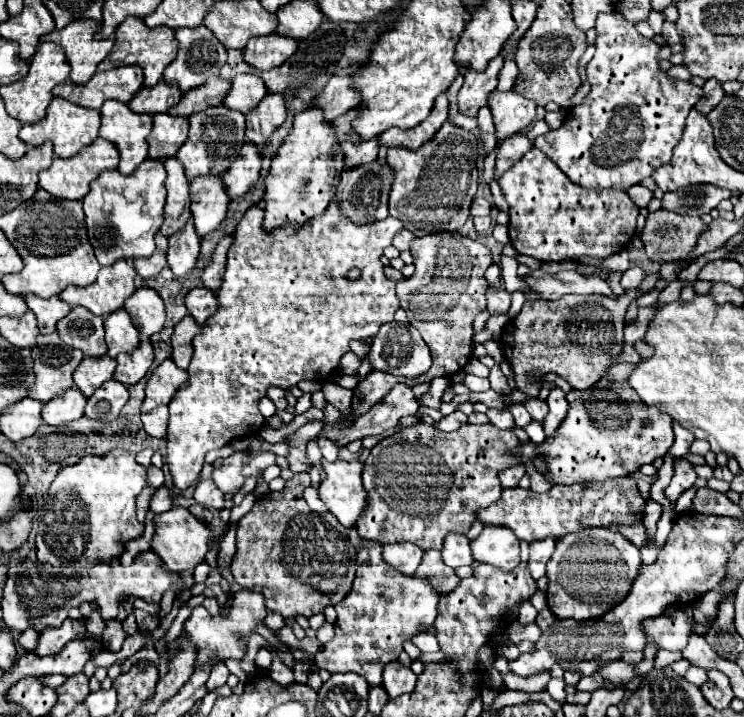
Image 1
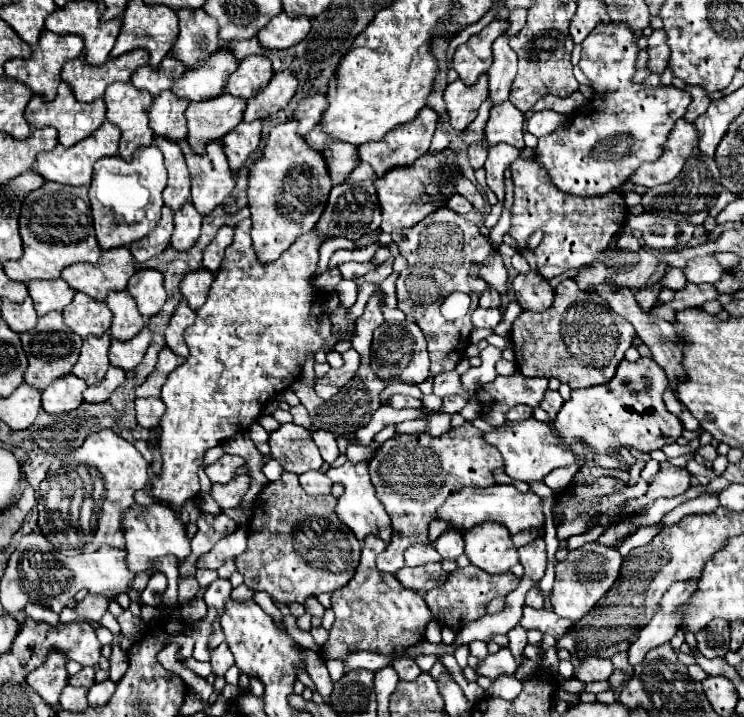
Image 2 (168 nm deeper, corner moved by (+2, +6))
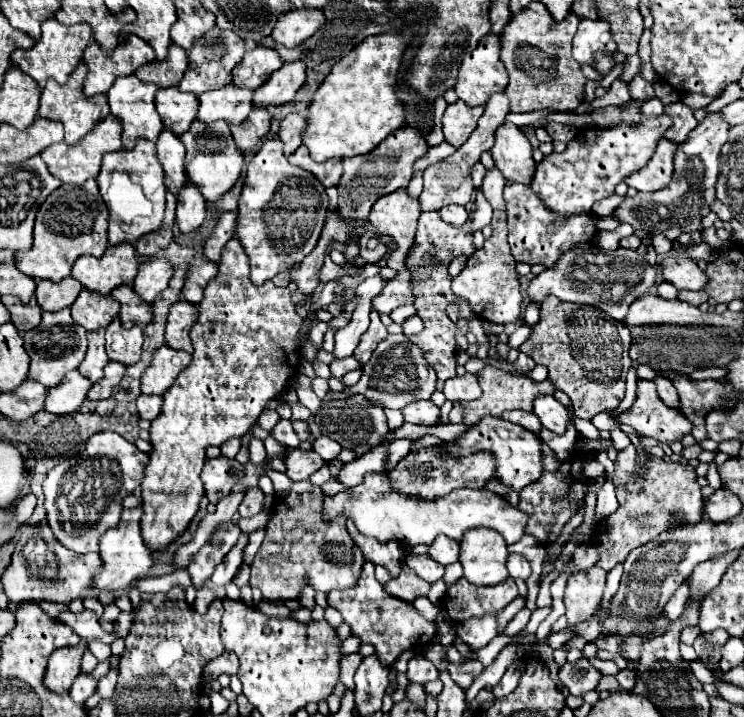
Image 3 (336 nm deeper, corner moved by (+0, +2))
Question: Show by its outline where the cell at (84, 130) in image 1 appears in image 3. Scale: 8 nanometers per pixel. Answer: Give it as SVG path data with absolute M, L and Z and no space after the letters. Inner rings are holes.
M79 64L73 70L73 76L69 76L67 84L61 86L55 80L47 80L43 94L41 94L41 100L39 100L39 116L61 122L65 126L65 142L67 144L77 144L83 136L87 136L93 130L93 126L97 122L101 122L109 116L109 104L107 104L105 94L97 94L93 98L87 98L83 94L85 76L87 76L87 68L85 68L85 64Z

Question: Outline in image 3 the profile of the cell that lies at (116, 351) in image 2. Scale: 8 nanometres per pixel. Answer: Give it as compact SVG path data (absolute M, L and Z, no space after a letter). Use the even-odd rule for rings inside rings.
M115 318L107 326L105 338L107 338L107 356L113 362L121 362L125 366L139 362L141 346L143 346L143 340L145 340L145 334L139 326L125 330L125 328L121 328L119 318Z

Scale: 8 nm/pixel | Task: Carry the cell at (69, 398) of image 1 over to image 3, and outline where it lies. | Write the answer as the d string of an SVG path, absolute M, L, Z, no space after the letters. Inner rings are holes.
M77 370L65 374L65 380L55 388L49 388L45 410L51 414L71 414L77 412L79 406L87 400L87 392L91 390L91 382L81 376Z

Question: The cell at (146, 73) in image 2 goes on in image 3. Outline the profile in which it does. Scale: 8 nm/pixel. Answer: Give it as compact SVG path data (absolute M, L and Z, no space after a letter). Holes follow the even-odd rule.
M175 44L169 46L169 54L163 62L153 60L139 68L135 76L141 82L147 84L157 84L159 88L171 88L181 82L181 76L185 74L187 68L187 52L183 48L177 48Z

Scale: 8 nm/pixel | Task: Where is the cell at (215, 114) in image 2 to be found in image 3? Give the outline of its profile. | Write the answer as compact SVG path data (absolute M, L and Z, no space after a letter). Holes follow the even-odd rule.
M233 84L205 92L199 96L199 112L197 120L203 124L211 124L217 120L225 120L227 124L241 124L245 116L251 112L251 98L253 92L235 88Z

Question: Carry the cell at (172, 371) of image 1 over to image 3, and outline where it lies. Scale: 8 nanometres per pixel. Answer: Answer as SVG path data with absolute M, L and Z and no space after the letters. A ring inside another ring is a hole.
M167 344L155 350L151 366L141 376L141 392L143 394L157 394L163 396L165 390L173 384L177 374L187 368L191 362L191 354L177 352Z

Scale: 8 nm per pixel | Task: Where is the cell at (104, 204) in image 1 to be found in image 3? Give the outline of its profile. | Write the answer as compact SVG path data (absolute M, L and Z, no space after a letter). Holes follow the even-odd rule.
M139 140L133 150L117 150L105 154L97 176L101 198L109 210L109 242L137 242L141 236L161 228L165 210L165 172L157 160L155 144Z

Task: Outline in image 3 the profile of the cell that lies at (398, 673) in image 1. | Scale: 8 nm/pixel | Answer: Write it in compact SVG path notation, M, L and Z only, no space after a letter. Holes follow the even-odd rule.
M415 656L415 658L409 660L407 678L409 678L409 682L425 684L425 682L429 682L429 680L439 678L439 672L437 672L437 668L433 666L433 662L429 662L425 656Z

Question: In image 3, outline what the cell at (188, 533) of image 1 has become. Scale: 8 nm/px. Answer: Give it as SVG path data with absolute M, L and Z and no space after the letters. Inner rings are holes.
M131 508L131 510L123 510L121 514L121 522L117 524L117 528L105 532L99 538L101 544L101 558L103 558L103 572L95 576L95 590L125 590L131 586L131 582L135 582L137 578L145 578L147 570L153 566L153 550L145 544L143 536L141 536L141 508Z

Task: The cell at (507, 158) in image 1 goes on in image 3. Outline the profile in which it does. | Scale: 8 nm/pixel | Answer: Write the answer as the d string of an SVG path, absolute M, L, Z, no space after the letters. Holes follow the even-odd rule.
M497 166L489 168L481 188L483 188L487 202L495 210L493 220L491 220L493 236L489 240L485 240L485 244L479 250L475 250L475 254L467 260L461 274L453 278L453 292L457 296L465 298L481 320L489 320L489 322L497 322L497 324L517 322L519 306L521 306L519 276L517 276L515 260L511 256L509 244L507 244L507 216L505 216L505 202L503 202L503 186L505 186L505 178L501 176L501 170Z

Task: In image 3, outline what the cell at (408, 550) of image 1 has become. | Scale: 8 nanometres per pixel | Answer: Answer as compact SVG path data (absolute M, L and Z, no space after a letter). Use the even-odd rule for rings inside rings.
M409 554L407 556L407 566L411 570L415 570L421 578L425 578L427 582L435 582L437 578L443 576L443 566L437 564L433 558L429 558L427 554Z

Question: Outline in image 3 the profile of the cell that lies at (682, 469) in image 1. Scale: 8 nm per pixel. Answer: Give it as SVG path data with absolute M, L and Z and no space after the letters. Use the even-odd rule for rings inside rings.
M645 456L637 458L637 468L639 462L645 462L647 474L639 476L635 484L625 484L617 488L617 498L619 498L619 508L603 522L603 552L601 552L601 566L605 570L611 570L617 562L625 560L625 552L621 548L637 548L647 544L649 540L655 540L661 532L667 530L667 520L671 514L681 512L683 520L687 524L699 522L701 520L701 506L703 506L703 496L701 496L701 486L697 484L695 468L689 464L667 464L661 458L645 460Z

